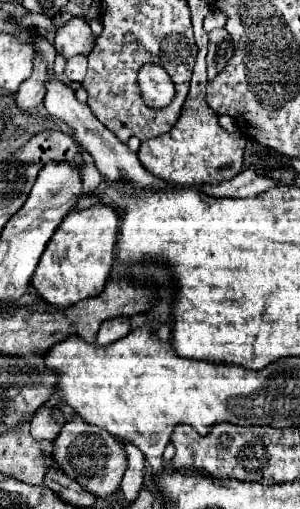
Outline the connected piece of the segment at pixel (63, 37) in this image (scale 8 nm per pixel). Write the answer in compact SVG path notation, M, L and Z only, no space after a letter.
M72 18L70 22L66 22L64 26L60 26L56 30L54 48L58 50L60 56L64 56L68 60L76 54L90 54L94 40L96 38L94 38L88 22L84 22L82 18Z

